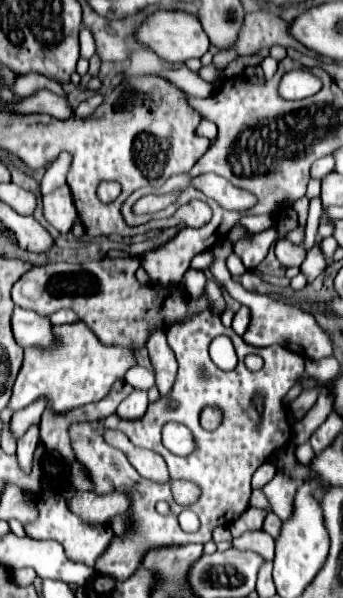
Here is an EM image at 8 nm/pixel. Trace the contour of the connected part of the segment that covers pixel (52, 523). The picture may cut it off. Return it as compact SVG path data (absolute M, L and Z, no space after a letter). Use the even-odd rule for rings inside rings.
M54 496L50 500L40 500L38 518L34 522L26 522L24 530L26 530L26 536L36 538L36 540L48 540L48 538L58 540L64 546L66 556L70 556L70 560L78 560L78 562L84 562L90 566L96 564L96 560L106 552L106 548L110 546L110 542L114 538L114 532L110 532L110 526L84 522L80 516L76 516L68 508L68 504L62 496Z

